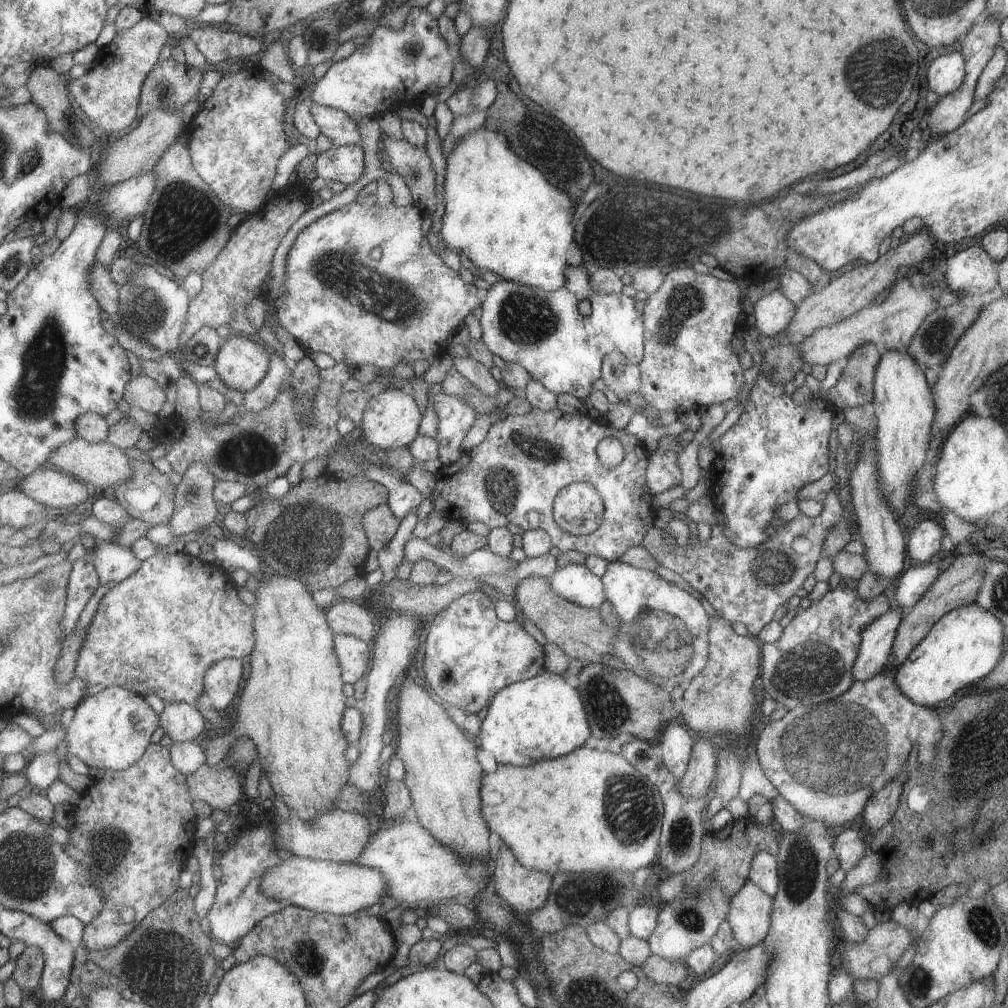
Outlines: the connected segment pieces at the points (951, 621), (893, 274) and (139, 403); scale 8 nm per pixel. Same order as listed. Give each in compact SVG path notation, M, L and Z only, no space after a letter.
M977 602L963 604L947 612L935 628L919 642L919 648L907 656L907 660L897 668L895 686L911 702L937 710L941 700L947 700L955 692L963 690L967 684L975 684L985 680L999 666L1003 654L1003 622L995 618L989 610L979 606Z
M921 230L919 234L913 234L909 238L905 238L897 248L889 250L887 254L879 256L879 260L875 264L867 264L867 266L857 266L853 270L843 272L841 276L837 276L835 280L831 280L825 288L815 290L813 294L809 294L799 306L795 316L791 318L791 324L787 324L787 328L781 334L781 340L787 340L789 344L799 346L815 328L823 328L835 322L845 320L847 316L851 316L853 312L861 310L863 306L871 306L873 298L881 292L885 292L887 288L891 288L891 284L897 280L899 268L901 266L915 266L919 264L927 252L931 250L933 240L929 238L927 230Z
M139 374L131 380L131 384L127 384L125 402L135 408L141 408L143 412L157 414L161 410L161 406L165 404L165 400L169 400L165 390L149 376Z

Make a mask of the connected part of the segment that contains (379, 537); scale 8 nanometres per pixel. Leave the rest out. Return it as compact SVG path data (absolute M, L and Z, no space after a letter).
M383 504L383 506L367 512L367 516L363 518L363 526L365 526L367 538L371 542L371 552L377 554L395 540L395 534L399 532L401 522L391 512L389 504Z

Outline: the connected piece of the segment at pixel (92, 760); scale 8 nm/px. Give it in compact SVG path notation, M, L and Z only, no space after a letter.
M113 686L89 696L75 710L73 726L67 730L69 754L83 758L95 774L105 770L123 772L143 760L147 748L151 748L151 736L157 728L161 728L161 716L151 708L145 696L129 688Z

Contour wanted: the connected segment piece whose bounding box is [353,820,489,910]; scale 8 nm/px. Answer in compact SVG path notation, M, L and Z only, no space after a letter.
M405 820L377 830L353 864L379 870L387 880L387 896L391 896L405 910L423 908L427 904L439 904L445 900L453 902L453 898L459 896L477 900L489 880L485 864L461 862L457 854L437 842L431 832L421 826L421 822L411 824Z

